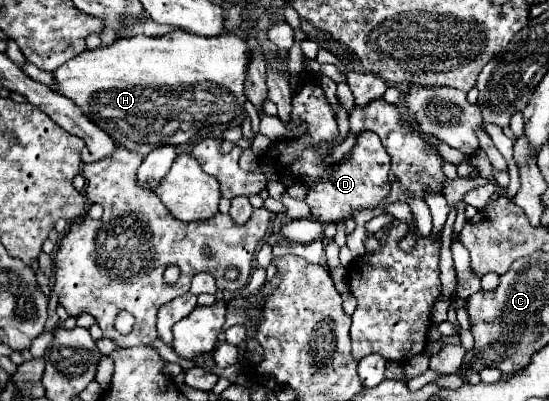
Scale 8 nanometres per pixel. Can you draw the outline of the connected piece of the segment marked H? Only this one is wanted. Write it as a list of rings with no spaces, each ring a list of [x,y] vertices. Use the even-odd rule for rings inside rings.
[[[174,30],[158,38],[132,36],[118,38],[110,46],[84,50],[56,68],[54,92],[70,98],[98,128],[124,148],[148,156],[158,146],[178,146],[192,138],[206,124],[228,124],[244,114],[244,72],[248,62],[246,38],[238,34],[196,36]]]

